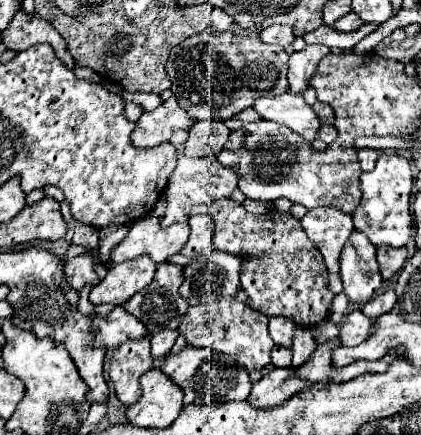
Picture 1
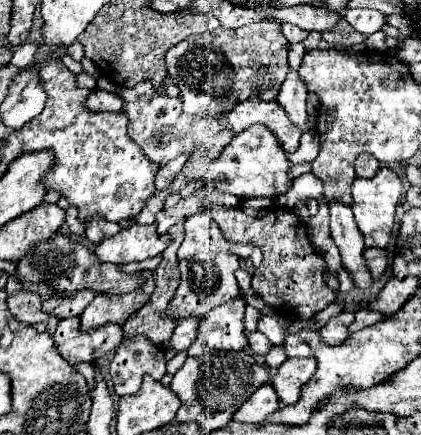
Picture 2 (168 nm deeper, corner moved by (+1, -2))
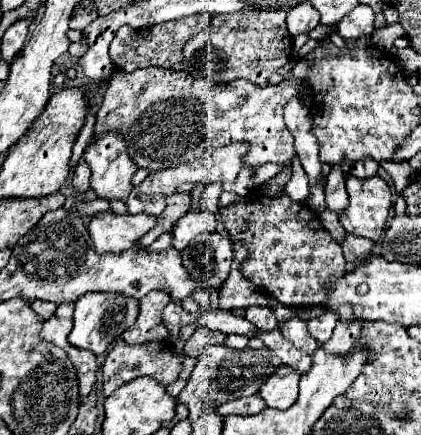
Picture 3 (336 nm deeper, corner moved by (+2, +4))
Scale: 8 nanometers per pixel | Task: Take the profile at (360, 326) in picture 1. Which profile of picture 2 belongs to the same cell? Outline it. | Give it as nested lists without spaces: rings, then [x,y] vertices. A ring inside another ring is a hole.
[[[340,312],[334,318],[330,318],[326,322],[326,326],[318,330],[318,334],[320,334],[320,338],[322,338],[324,344],[338,346],[338,344],[342,344],[342,340],[346,340],[348,326],[352,322],[354,322],[354,312]]]

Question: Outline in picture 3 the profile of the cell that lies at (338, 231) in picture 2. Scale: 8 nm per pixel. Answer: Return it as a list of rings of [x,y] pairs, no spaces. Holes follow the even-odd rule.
[[[333,166],[325,180],[325,204],[331,212],[341,214],[347,206],[347,192],[345,192],[345,178],[341,166]]]

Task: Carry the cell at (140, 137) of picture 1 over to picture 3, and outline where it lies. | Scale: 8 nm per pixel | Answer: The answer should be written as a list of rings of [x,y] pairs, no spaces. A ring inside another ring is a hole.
[[[159,66],[141,68],[131,74],[117,70],[109,78],[103,104],[97,112],[95,132],[121,130],[133,162],[151,172],[191,162],[207,148],[219,148],[239,140],[251,144],[243,164],[281,164],[295,158],[293,136],[283,122],[283,104],[297,94],[293,82],[301,80],[287,76],[279,86],[257,86],[239,78],[217,86],[183,70],[169,72]]]

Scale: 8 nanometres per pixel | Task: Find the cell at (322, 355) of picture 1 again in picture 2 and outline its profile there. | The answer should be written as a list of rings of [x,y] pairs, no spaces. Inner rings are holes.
[[[288,358],[270,380],[274,386],[280,404],[296,404],[302,386],[314,374],[316,360],[314,358]]]

